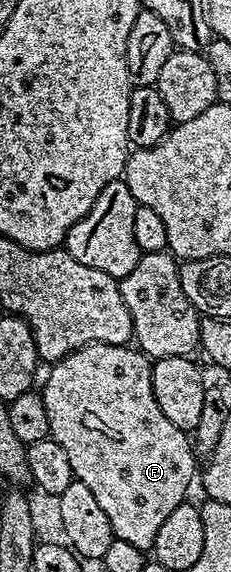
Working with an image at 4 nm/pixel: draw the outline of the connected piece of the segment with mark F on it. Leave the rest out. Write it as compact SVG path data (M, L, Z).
M95 343L76 349L62 361L52 362L50 369L53 370L45 386L39 389L43 407L47 407L49 436L67 451L74 478L95 494L99 507L103 507L107 519L111 519L114 538L146 551L152 550L159 527L163 527L175 507L186 504L189 484L192 481L194 484L199 473L199 458L193 452L190 434L175 427L175 423L163 415L159 403L155 403L150 358L129 345Z

